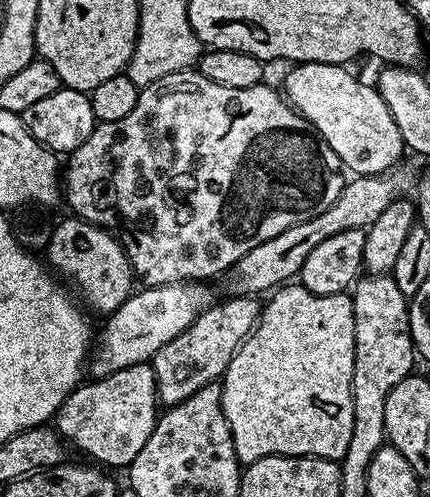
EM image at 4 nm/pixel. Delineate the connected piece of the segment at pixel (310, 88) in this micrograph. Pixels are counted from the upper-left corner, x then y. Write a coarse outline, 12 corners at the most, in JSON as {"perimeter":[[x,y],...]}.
{"perimeter":[[298,63],[284,96],[351,174],[388,173],[400,127],[349,68]]}

